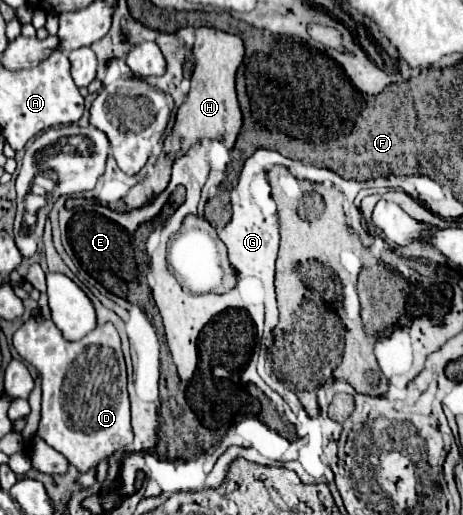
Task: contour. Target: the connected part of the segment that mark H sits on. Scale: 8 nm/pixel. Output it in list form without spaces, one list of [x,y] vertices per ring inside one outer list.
[[[207,26],[197,28],[193,52],[197,56],[197,62],[195,62],[195,72],[191,78],[191,92],[189,92],[185,104],[179,108],[175,126],[163,144],[157,172],[153,176],[147,176],[145,180],[141,180],[135,188],[131,188],[129,196],[123,200],[125,212],[139,208],[139,206],[145,206],[151,202],[153,196],[161,194],[171,180],[173,162],[177,158],[185,156],[187,150],[191,146],[195,146],[199,140],[205,140],[205,138],[207,140],[221,140],[227,146],[227,150],[231,150],[235,140],[237,140],[237,134],[243,126],[243,114],[239,110],[237,92],[235,92],[235,74],[237,74],[237,68],[241,66],[243,56],[245,56],[245,48],[243,48],[241,38],[235,34],[227,34],[223,30],[217,30],[217,28],[207,28]]]

